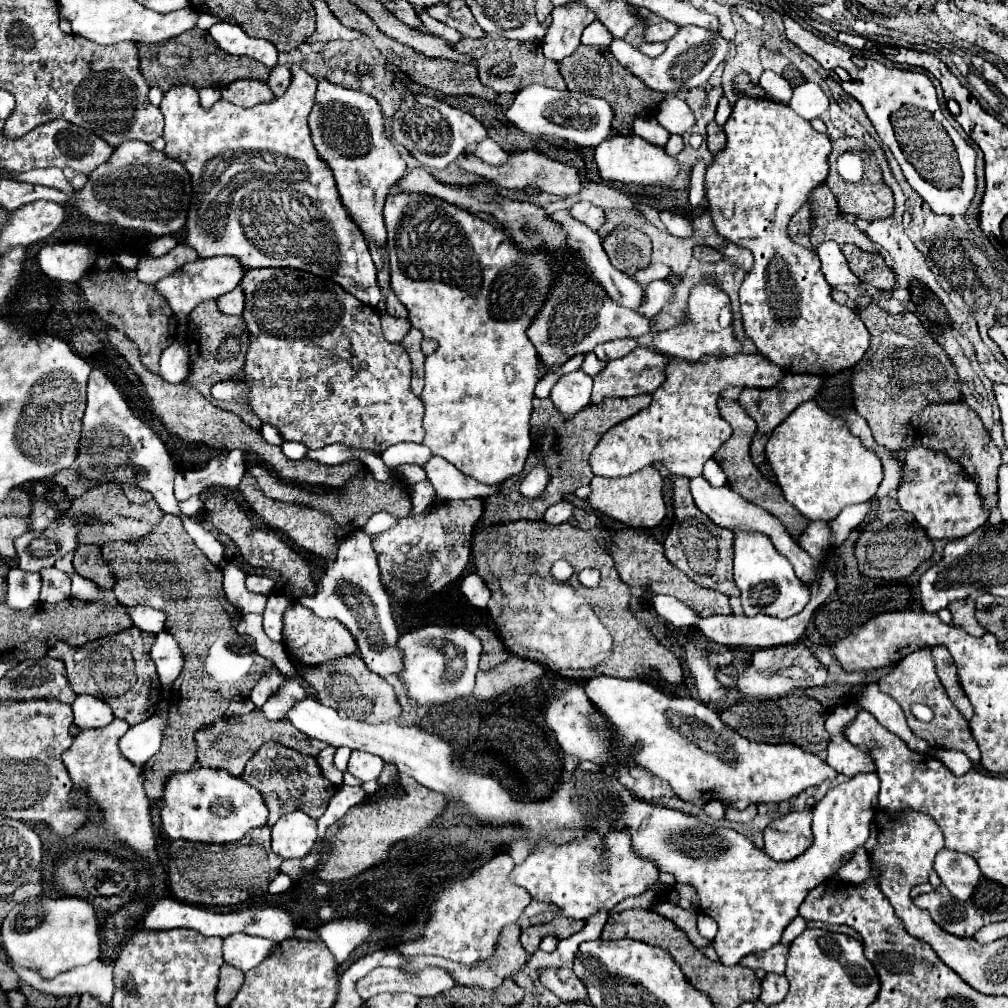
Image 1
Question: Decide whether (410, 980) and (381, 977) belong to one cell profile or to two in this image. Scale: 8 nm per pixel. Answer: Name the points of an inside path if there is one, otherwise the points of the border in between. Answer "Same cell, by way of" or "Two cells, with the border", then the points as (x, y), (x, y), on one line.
Same cell, by way of (395, 976)

